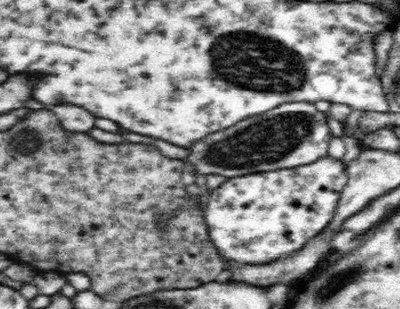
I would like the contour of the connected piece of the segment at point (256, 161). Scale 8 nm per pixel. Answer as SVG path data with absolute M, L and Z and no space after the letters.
M310 102L280 104L192 144L184 161L188 168L202 176L220 174L228 178L316 163L328 155L329 142L333 138L327 115Z

